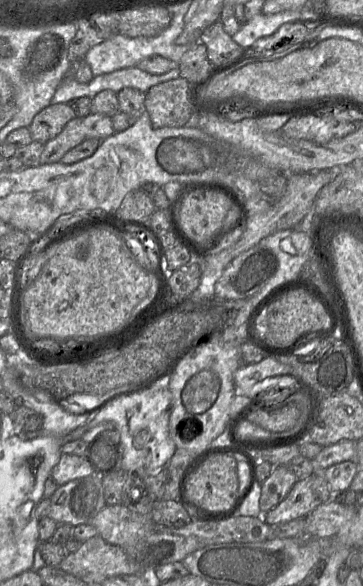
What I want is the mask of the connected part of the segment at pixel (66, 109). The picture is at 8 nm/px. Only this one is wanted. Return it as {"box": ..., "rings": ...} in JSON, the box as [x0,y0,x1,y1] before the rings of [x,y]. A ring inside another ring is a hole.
{"box":[28,103,75,144],"rings":[[[51,103],[34,117],[28,128],[33,140],[45,144],[56,137],[73,118],[75,113],[68,103]]]}

